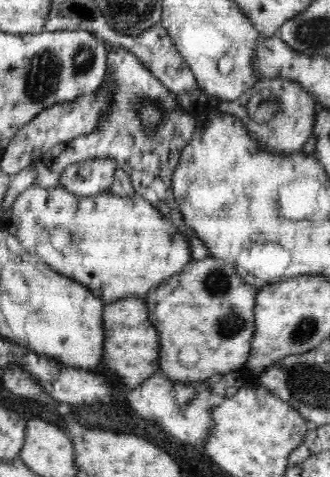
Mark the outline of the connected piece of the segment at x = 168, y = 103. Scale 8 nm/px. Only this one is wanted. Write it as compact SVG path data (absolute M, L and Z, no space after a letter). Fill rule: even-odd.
M108 47L106 56L108 59L106 79L110 79L113 89L113 103L110 103L113 104L111 113L107 119L100 119L96 130L58 143L49 149L44 157L37 159L35 162L38 162L38 166L40 166L40 179L35 179L34 184L43 188L61 188L59 179L68 165L87 160L115 159L116 165L131 178L135 194L153 204L177 227L181 236L185 236L193 261L205 259L210 256L208 248L197 238L197 234L192 228L186 226L181 210L175 201L172 187L173 175L181 153L191 141L194 132L198 131L197 121L190 112L179 108L177 96L152 74L131 50ZM146 98L158 103L162 109L162 116L154 134L142 133L141 129L139 105Z

